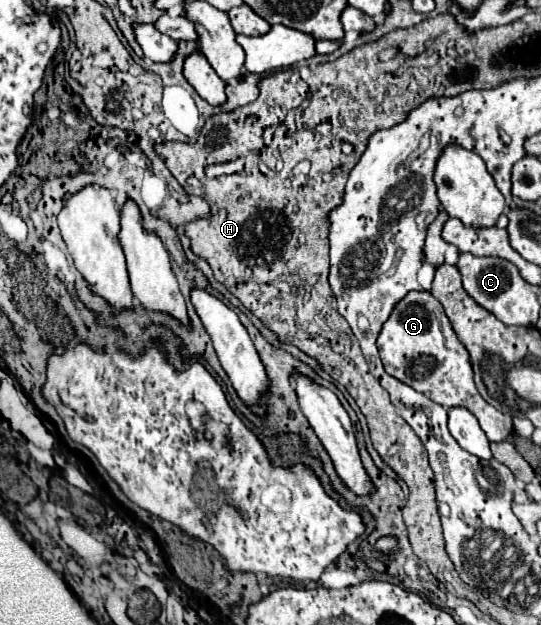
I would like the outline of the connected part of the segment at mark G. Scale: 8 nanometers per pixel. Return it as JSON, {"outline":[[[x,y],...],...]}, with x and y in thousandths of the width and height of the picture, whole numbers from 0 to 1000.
{"outline":[[[756,467],[756,474],[734,486],[697,541],[697,557],[719,602],[767,621],[771,627],[793,630],[800,643],[823,653],[863,653],[878,662],[908,707],[930,707],[948,691],[945,669],[900,646],[882,627],[867,563],[848,547],[815,483],[797,467]]]}

